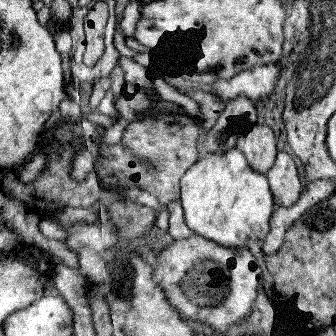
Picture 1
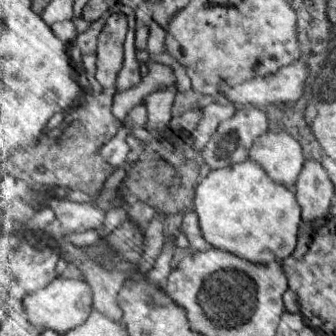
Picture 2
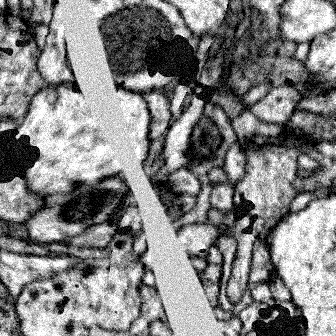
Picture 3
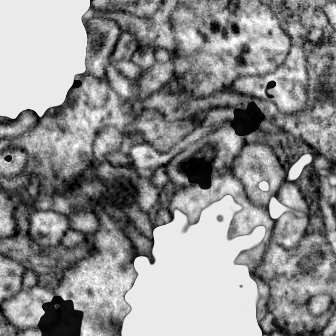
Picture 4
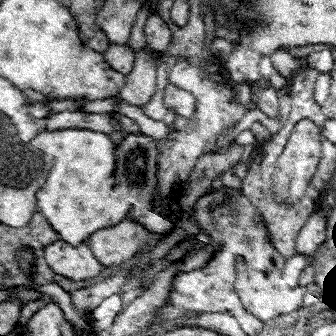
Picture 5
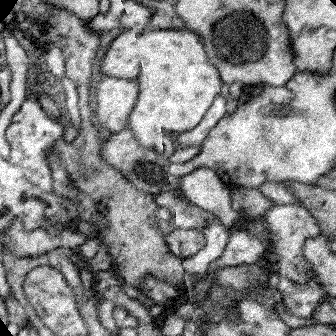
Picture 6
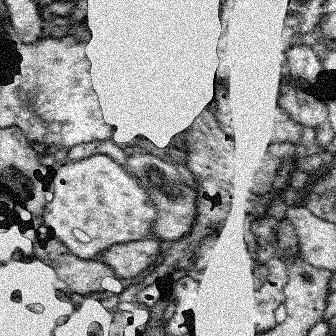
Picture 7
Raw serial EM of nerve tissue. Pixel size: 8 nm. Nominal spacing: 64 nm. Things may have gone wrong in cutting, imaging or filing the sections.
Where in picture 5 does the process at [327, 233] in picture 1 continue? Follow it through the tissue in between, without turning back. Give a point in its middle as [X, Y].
[19, 253]

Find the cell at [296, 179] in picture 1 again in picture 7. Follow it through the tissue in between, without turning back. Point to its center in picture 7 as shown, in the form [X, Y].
[86, 276]

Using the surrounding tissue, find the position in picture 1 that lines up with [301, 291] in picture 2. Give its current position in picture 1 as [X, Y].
[277, 284]

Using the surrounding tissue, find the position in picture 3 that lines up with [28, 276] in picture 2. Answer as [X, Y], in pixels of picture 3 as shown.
[329, 48]

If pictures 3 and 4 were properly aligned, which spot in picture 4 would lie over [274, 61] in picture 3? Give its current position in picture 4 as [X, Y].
[62, 268]

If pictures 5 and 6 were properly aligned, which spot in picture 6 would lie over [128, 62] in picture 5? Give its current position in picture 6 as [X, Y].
[240, 200]

